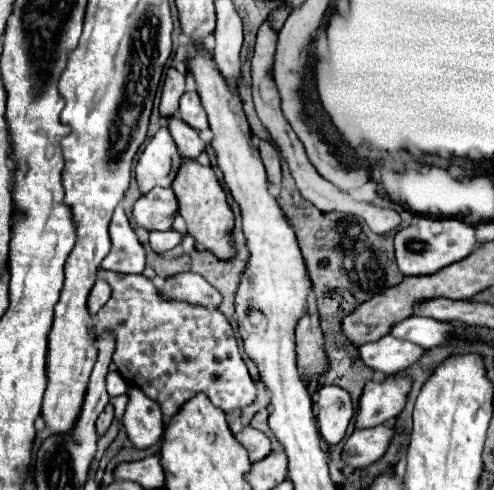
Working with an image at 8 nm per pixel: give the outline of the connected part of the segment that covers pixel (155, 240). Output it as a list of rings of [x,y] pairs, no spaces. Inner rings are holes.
[[[168,230],[168,232],[150,232],[150,246],[154,252],[162,254],[166,250],[172,250],[174,246],[178,246],[182,242],[184,234],[176,232],[176,230]]]

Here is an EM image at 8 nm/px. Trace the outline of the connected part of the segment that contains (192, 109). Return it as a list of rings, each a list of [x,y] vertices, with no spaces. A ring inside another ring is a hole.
[[[186,92],[180,98],[180,112],[178,112],[180,120],[184,120],[188,126],[192,126],[194,130],[204,130],[208,128],[208,120],[206,120],[206,112],[200,104],[200,98],[196,92]]]

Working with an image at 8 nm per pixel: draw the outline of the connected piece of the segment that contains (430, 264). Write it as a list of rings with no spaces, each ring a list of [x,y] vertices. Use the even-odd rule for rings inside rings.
[[[420,216],[414,220],[412,226],[396,232],[396,238],[394,238],[396,262],[404,276],[424,276],[424,274],[438,272],[448,264],[464,260],[472,252],[476,242],[478,238],[474,234],[474,226],[468,226],[456,218]]]

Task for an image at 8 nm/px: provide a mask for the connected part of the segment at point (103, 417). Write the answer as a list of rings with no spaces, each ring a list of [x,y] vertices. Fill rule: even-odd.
[[[106,404],[104,412],[100,414],[100,418],[98,418],[98,422],[96,422],[96,428],[98,428],[100,432],[106,432],[108,426],[112,424],[112,420],[114,420],[114,406],[112,406],[112,404]]]

